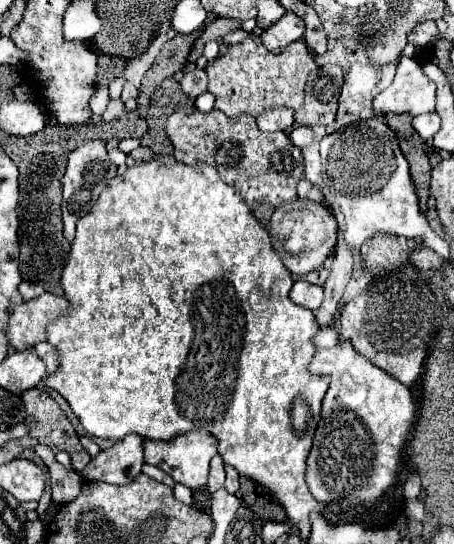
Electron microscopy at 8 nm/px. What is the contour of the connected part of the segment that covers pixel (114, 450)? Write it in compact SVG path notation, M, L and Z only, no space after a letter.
M128 434L108 450L94 456L82 470L84 480L100 480L110 484L132 482L144 464L142 436Z

